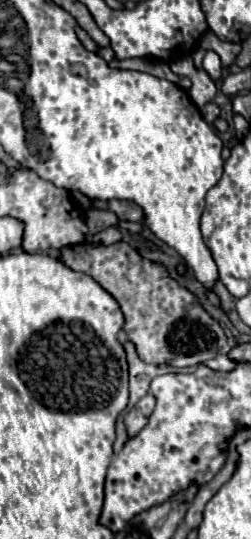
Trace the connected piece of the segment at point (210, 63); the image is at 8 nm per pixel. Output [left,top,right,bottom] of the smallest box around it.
[203,52,222,80]

